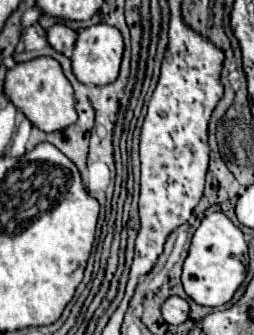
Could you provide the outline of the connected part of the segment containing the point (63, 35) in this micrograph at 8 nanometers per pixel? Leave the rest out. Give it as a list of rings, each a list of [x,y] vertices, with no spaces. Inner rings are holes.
[[[56,23],[54,27],[48,29],[46,35],[48,35],[48,43],[50,43],[56,51],[64,53],[66,57],[72,55],[72,49],[74,49],[74,43],[76,43],[76,37],[78,37],[78,33],[76,33],[74,29],[66,27],[64,23]]]

